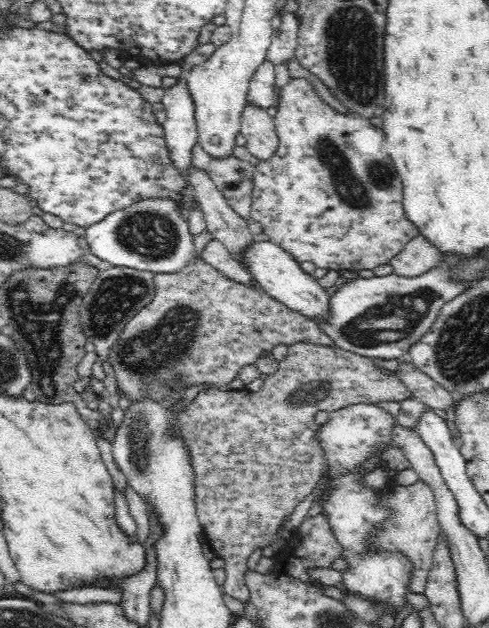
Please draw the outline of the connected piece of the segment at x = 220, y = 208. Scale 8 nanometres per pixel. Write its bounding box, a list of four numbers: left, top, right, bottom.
[188,168,252,269]

